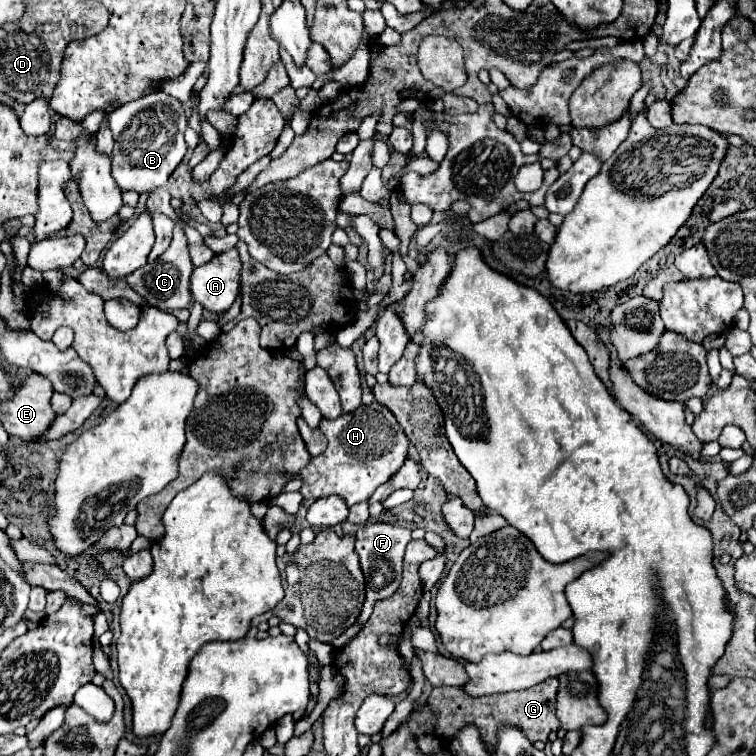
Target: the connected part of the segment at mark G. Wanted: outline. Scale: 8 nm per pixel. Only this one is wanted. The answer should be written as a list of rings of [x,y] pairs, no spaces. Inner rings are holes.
[[[546,679],[530,689],[510,691],[510,693],[502,693],[502,695],[488,695],[488,697],[478,697],[478,699],[468,697],[458,687],[434,687],[432,693],[428,695],[426,703],[434,711],[434,715],[438,715],[436,735],[442,741],[444,749],[452,743],[452,739],[456,737],[456,733],[462,727],[474,723],[474,727],[478,727],[478,731],[480,731],[480,737],[486,745],[486,751],[490,755],[494,755],[500,725],[514,725],[514,727],[522,729],[522,733],[526,733],[526,737],[530,741],[546,739],[550,731],[556,731],[560,727],[558,719],[554,715],[556,691],[558,691],[558,679]]]

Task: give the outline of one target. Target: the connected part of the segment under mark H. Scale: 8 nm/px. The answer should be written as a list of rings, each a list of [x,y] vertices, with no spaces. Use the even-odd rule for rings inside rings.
[[[376,401],[372,405],[360,405],[354,413],[340,415],[334,421],[322,419],[320,429],[324,429],[328,439],[326,451],[312,457],[310,463],[296,475],[302,479],[300,493],[308,501],[338,495],[350,507],[370,499],[374,489],[386,483],[386,479],[390,479],[390,475],[394,475],[408,457],[408,437],[404,435],[396,417]]]

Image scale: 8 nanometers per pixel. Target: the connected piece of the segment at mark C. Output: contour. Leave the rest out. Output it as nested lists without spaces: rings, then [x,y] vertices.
[[[176,223],[170,247],[154,263],[148,263],[142,269],[134,271],[130,277],[126,277],[126,281],[152,307],[158,307],[160,311],[182,309],[182,307],[190,307],[190,301],[192,301],[190,299],[190,275],[192,275],[192,271],[194,271],[194,265],[192,265],[190,255],[188,255],[188,241],[184,235],[184,227],[180,223]]]

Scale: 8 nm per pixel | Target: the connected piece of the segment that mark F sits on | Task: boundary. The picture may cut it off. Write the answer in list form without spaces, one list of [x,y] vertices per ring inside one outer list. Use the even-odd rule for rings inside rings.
[[[368,523],[356,531],[356,553],[360,557],[362,573],[366,575],[366,601],[358,617],[358,623],[366,623],[372,615],[374,603],[394,595],[394,591],[398,589],[402,579],[402,557],[410,541],[410,533],[410,529],[404,529],[396,523]]]

